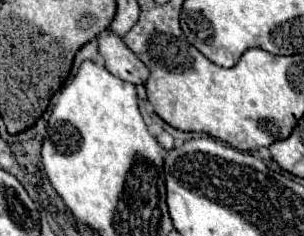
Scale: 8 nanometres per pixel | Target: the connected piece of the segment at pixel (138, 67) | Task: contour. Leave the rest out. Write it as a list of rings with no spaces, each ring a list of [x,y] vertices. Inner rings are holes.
[[[104,32],[98,36],[98,52],[104,58],[104,66],[120,80],[132,84],[144,84],[150,70],[144,62],[124,44],[124,40],[114,32]]]

